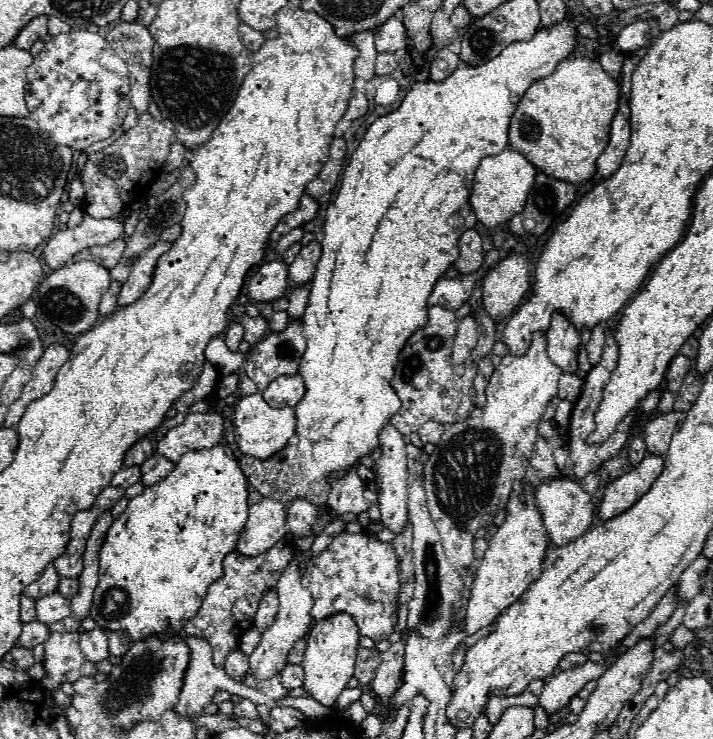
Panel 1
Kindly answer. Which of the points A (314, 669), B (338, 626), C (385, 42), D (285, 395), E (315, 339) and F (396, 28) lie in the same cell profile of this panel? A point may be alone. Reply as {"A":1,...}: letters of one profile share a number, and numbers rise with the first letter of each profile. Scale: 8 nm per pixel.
{"A":1,"B":1,"C":2,"D":3,"E":4,"F":2}

